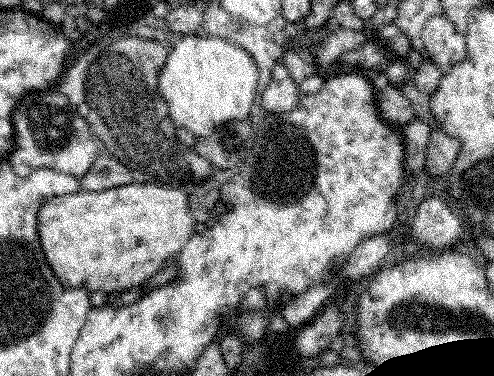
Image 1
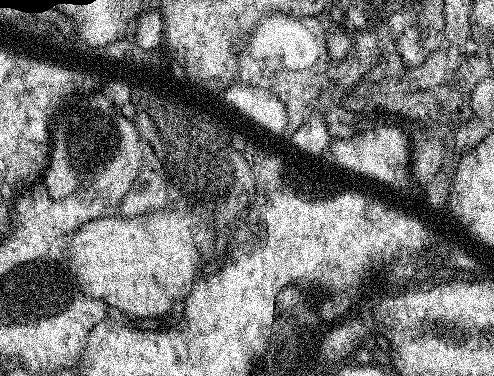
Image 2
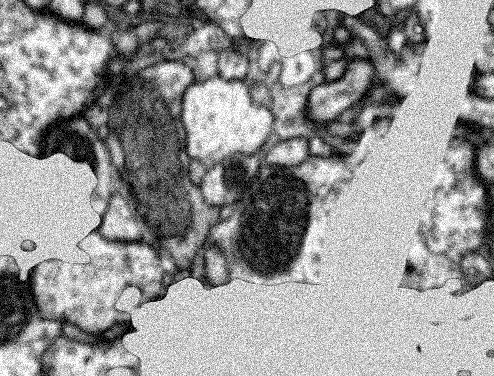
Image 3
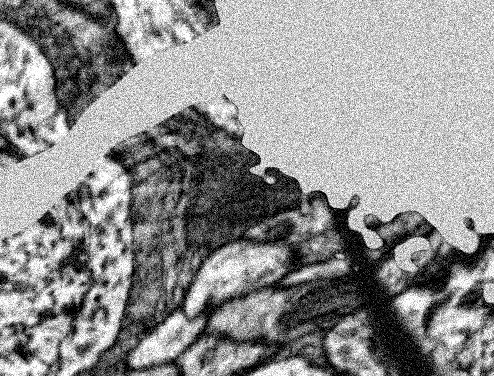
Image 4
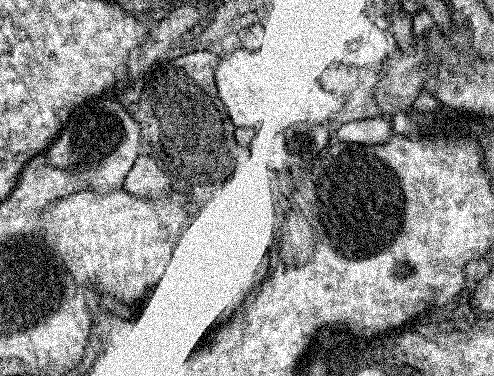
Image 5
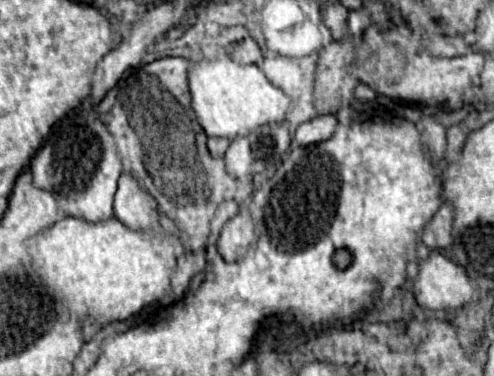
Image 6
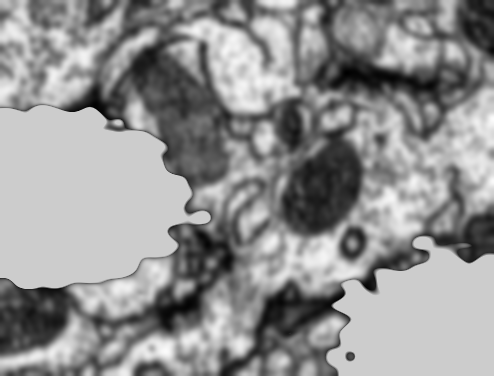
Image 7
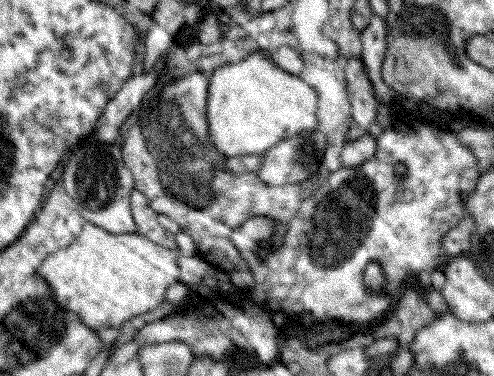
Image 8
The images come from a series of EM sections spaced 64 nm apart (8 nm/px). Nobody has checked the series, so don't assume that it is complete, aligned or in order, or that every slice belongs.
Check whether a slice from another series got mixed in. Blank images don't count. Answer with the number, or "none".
4

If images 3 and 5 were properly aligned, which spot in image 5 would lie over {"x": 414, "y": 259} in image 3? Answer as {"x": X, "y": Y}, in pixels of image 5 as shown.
{"x": 414, "y": 263}

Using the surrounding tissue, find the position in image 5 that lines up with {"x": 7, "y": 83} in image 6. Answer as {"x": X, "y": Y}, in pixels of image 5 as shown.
{"x": 26, "y": 72}

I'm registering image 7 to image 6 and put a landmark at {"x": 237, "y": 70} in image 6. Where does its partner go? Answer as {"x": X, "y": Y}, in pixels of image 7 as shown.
{"x": 219, "y": 33}

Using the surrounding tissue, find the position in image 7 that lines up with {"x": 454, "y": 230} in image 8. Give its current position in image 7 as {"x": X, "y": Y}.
{"x": 439, "y": 213}

